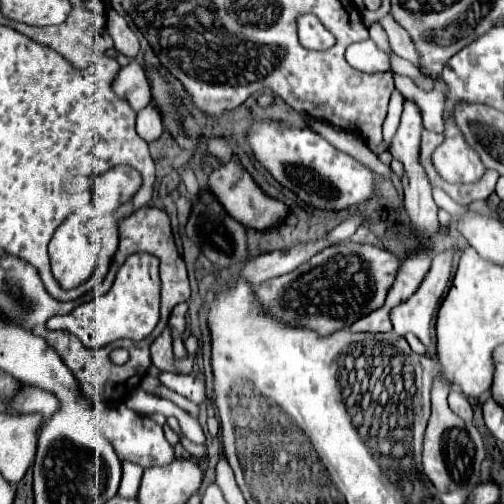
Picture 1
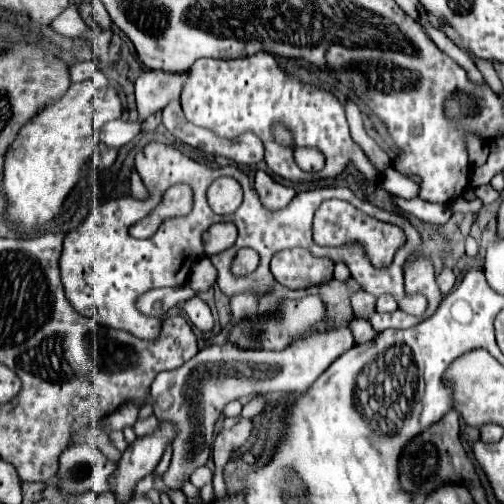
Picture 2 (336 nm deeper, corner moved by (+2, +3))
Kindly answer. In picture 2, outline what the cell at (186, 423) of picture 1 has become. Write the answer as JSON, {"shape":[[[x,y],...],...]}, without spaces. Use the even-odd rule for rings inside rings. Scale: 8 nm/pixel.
{"shape":[[[201,466],[191,474],[191,484],[197,488],[203,488],[211,478],[213,478],[213,472],[207,466]]]}

